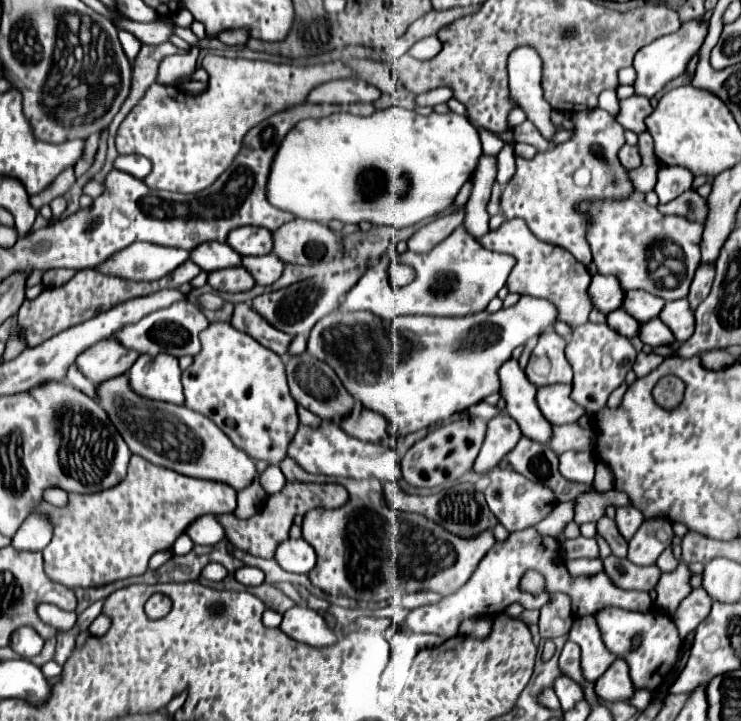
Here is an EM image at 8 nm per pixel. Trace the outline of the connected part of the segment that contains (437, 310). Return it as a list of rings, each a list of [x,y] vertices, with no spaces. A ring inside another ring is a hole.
[[[464,225],[456,227],[448,239],[438,243],[426,255],[402,253],[400,261],[410,265],[416,271],[416,277],[406,287],[392,287],[388,277],[388,265],[392,255],[380,259],[380,263],[372,265],[360,281],[344,295],[340,309],[354,311],[370,311],[382,319],[396,319],[400,315],[444,315],[444,317],[462,317],[478,311],[484,311],[486,305],[496,297],[496,293],[506,285],[510,271],[514,269],[514,257],[486,251],[486,247],[478,245],[478,239],[472,237]]]

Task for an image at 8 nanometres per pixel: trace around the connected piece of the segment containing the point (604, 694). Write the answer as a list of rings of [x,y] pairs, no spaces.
[[[616,659],[612,667],[596,681],[598,697],[604,701],[626,701],[634,693],[634,685],[628,675],[628,665],[624,659]]]

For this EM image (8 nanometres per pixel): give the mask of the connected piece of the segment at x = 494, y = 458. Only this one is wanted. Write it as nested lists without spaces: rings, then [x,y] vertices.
[[[498,415],[490,419],[482,449],[474,461],[474,471],[486,475],[490,469],[496,469],[500,461],[506,459],[510,449],[516,447],[520,437],[520,427],[514,423],[514,419],[510,419],[510,415]]]

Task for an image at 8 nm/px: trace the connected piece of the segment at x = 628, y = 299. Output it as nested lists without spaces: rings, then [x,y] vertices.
[[[626,291],[624,311],[630,313],[640,323],[660,317],[662,307],[664,307],[664,299],[658,299],[658,295],[650,295],[646,291]]]

